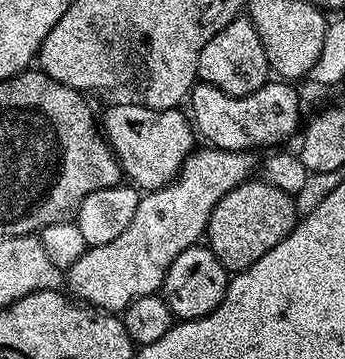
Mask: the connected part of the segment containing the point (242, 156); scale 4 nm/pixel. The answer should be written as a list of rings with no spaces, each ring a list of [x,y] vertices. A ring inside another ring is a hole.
[[[212,147],[194,148],[189,157],[183,163],[177,176],[170,185],[164,185],[162,189],[155,189],[144,194],[145,197],[137,205],[137,210],[132,210],[127,227],[117,238],[111,239],[111,243],[88,246],[85,253],[76,259],[75,263],[67,269],[68,292],[74,293],[78,302],[92,307],[97,311],[124,311],[137,297],[146,297],[157,293],[164,286],[165,276],[175,259],[183,255],[183,251],[198,244],[206,236],[211,219],[211,211],[235,186],[242,185],[250,180],[249,173],[258,168],[259,157],[256,152],[248,149],[231,151],[230,149],[214,149]]]

